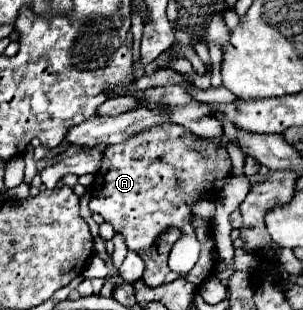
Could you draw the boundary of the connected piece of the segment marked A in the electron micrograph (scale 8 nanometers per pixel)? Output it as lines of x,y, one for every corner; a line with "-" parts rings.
164,123
154,125
140,135
118,143
108,145
102,157
102,167
96,173
94,185
92,185
92,199
90,199
90,211
98,213
108,221
114,231
124,235
124,241
130,251
144,251
150,245
154,245
154,239
162,235
162,231
176,227
176,229
190,229
192,227
192,207
196,201
216,201
218,193
222,193
224,185
230,181
230,169
232,161
228,157
226,147
218,147
206,139
200,139
192,131
186,131
184,127
178,127
176,123

